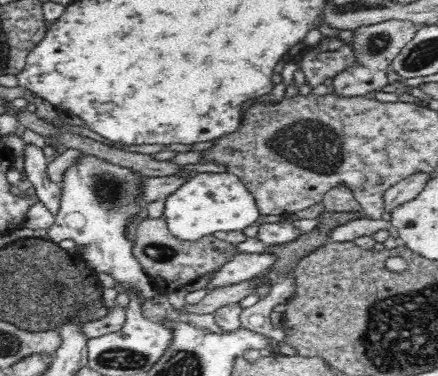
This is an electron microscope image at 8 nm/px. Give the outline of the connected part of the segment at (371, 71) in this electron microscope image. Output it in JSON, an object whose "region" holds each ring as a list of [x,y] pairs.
{"region":[[[390,19],[375,24],[362,25],[354,29],[354,40],[351,42],[356,59],[356,65],[342,70],[334,75],[334,95],[364,96],[372,91],[379,91],[386,85],[386,75],[390,71],[391,61],[400,53],[400,50],[414,37],[417,32],[411,21]]]}

